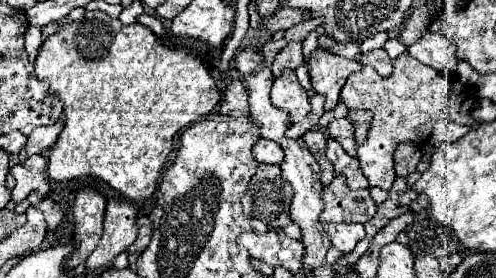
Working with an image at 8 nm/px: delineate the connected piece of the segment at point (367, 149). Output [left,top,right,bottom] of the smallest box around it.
[340,52,480,190]

